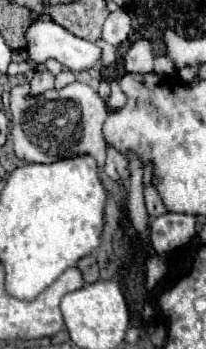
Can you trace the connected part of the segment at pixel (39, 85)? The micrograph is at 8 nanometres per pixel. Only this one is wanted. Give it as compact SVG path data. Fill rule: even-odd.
M36 71L30 85L32 85L32 93L38 95L38 93L54 87L54 75L50 71Z

